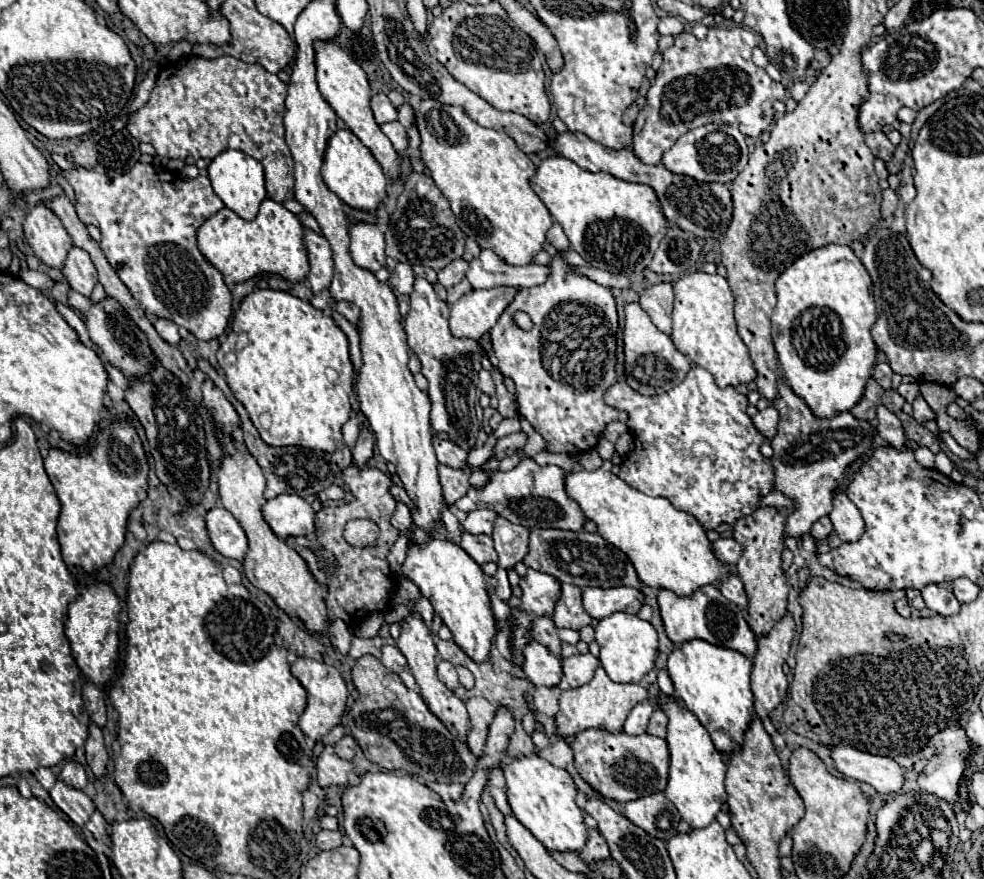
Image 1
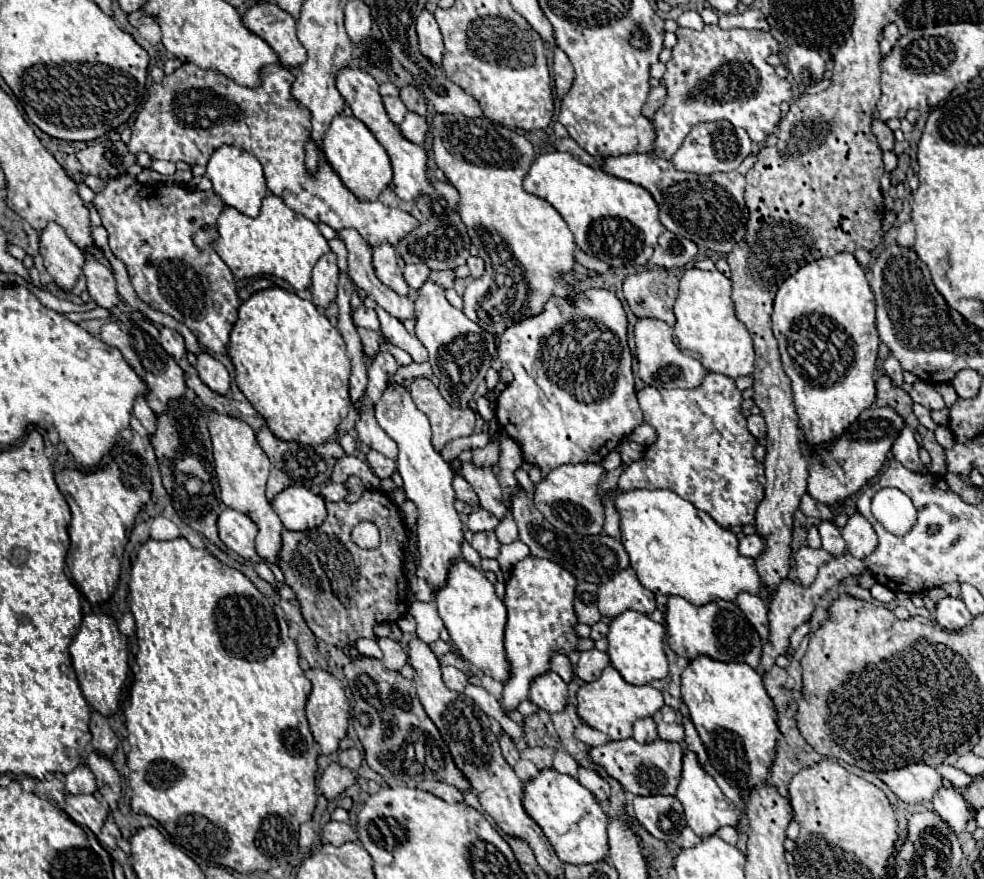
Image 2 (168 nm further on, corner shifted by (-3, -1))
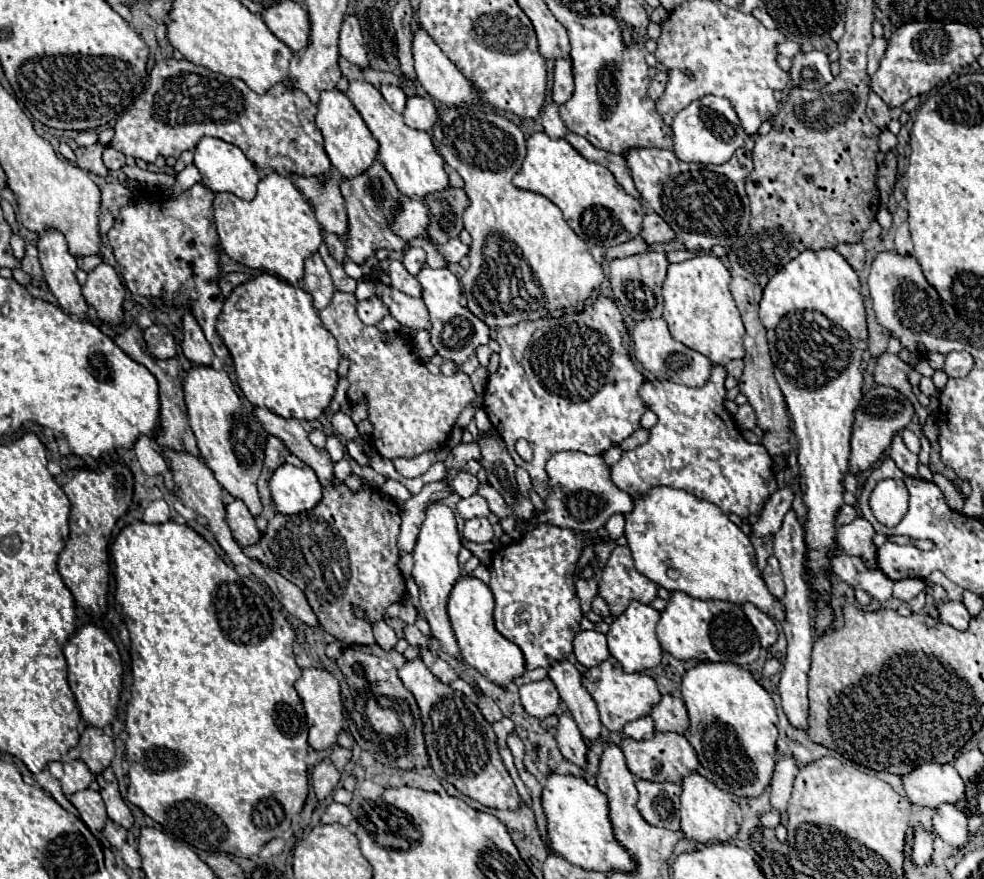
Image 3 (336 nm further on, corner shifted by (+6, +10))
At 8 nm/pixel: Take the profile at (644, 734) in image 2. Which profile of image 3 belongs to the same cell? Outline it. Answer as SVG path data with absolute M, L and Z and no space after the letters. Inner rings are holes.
M645 715L645 717L639 717L639 719L635 719L635 721L629 721L629 723L625 725L623 733L625 733L627 737L633 737L635 741L649 739L649 737L653 737L653 733L655 733L655 729L653 729L653 719L651 719L649 715Z

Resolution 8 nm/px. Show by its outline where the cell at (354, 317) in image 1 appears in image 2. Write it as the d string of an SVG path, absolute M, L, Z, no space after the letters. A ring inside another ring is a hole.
M360 306L358 310L354 310L354 322L362 328L368 328L368 330L374 330L378 332L380 330L380 322L378 322L378 314L372 310L372 308L366 308L366 306Z

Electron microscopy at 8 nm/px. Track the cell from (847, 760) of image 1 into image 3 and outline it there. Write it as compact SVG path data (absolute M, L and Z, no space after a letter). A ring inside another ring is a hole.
M921 763L903 775L901 781L911 803L931 809L965 797L965 783L949 763Z

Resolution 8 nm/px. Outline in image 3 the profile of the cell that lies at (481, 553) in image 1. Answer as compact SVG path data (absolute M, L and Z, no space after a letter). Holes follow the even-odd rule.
M475 517L475 519L465 521L463 537L473 543L485 543L493 539L493 527L485 517Z

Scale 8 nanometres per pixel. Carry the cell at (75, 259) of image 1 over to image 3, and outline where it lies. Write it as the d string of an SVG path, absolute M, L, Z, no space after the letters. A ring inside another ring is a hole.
M101 263L87 273L83 297L91 307L95 307L101 321L119 323L123 319L121 303L125 299L125 287L111 265Z

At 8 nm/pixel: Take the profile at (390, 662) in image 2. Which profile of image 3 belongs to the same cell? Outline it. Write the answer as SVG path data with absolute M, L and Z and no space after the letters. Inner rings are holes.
M379 621L373 625L373 633L375 633L375 641L379 647L383 647L385 651L391 651L397 643L397 637L395 637L395 631L385 623L385 621Z

